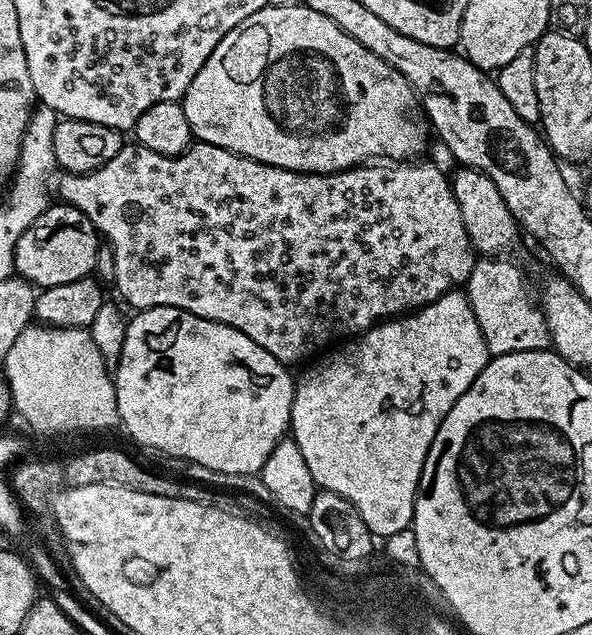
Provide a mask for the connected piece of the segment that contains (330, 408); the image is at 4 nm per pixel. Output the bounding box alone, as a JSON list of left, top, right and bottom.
[289,289,489,540]

